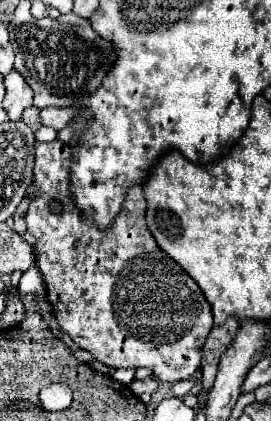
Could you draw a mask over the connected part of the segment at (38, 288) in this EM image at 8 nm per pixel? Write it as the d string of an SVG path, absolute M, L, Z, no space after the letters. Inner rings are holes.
M36 267L28 269L22 279L20 279L20 285L18 285L18 291L20 291L20 297L24 297L26 293L42 293L44 295L44 281L42 281L42 273L38 273Z

